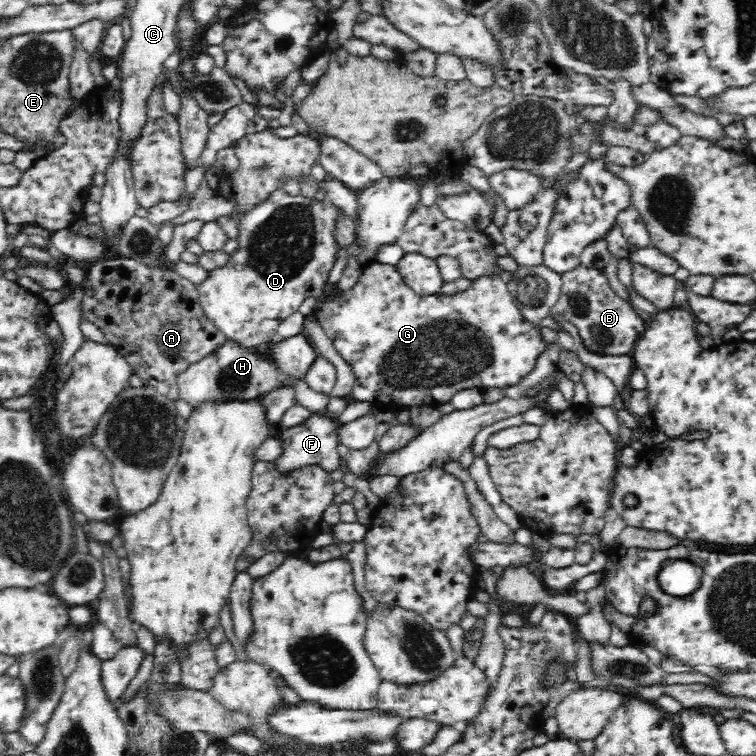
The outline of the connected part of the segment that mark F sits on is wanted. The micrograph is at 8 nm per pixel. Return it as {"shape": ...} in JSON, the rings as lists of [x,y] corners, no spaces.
{"shape":[[[313,413],[303,424],[282,428],[278,434],[278,440],[283,441],[283,452],[280,457],[274,461],[276,469],[280,475],[289,475],[294,470],[300,470],[304,466],[320,466],[323,470],[332,472],[338,469],[341,464],[337,447],[339,441],[337,437],[337,428],[339,424],[331,422],[326,416]]]}

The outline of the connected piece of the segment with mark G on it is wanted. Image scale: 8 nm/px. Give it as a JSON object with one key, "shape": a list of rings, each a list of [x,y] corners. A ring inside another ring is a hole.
{"shape":[[[498,256],[494,262],[494,269],[491,273],[483,273],[482,276],[478,276],[476,280],[467,288],[464,292],[456,292],[453,295],[428,295],[422,296],[417,292],[414,292],[412,288],[402,278],[400,272],[398,272],[397,265],[374,263],[369,267],[366,267],[358,282],[346,290],[343,294],[340,294],[338,298],[332,298],[331,291],[335,288],[335,284],[328,286],[325,295],[322,296],[316,305],[316,312],[313,317],[318,319],[320,326],[324,329],[326,336],[330,338],[332,344],[338,354],[350,365],[350,368],[355,374],[355,384],[353,390],[349,396],[350,400],[358,402],[370,402],[372,406],[377,408],[386,409],[398,409],[398,408],[410,408],[418,407],[425,404],[430,405],[444,405],[451,401],[454,394],[459,391],[467,389],[478,389],[484,391],[488,388],[504,388],[509,386],[516,386],[518,382],[526,378],[532,368],[536,366],[536,360],[540,358],[540,354],[548,348],[548,343],[542,339],[540,330],[535,328],[529,320],[525,319],[525,316],[518,310],[517,305],[512,300],[512,295],[508,291],[507,285],[504,280],[500,278],[500,273],[504,270],[513,271],[518,266],[517,262],[510,256]]]}

